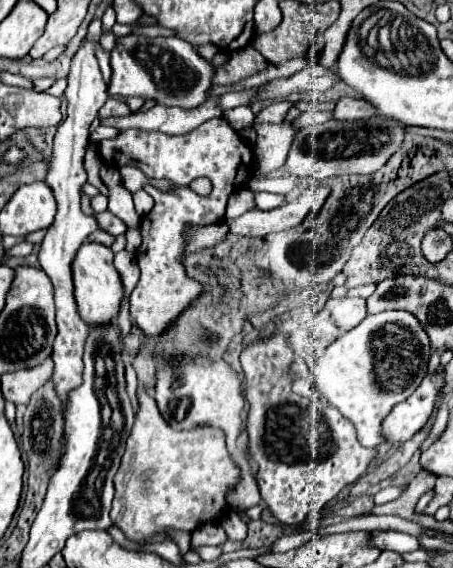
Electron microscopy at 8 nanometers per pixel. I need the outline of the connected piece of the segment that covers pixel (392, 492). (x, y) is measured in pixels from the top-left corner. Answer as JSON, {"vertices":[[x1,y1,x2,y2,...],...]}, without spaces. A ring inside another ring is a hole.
{"vertices":[[389,485,385,489,381,489,379,493,375,493,375,505,383,505,383,503,389,503,393,499,397,499,399,495,403,495,407,489,407,485,399,487,399,485]]}

